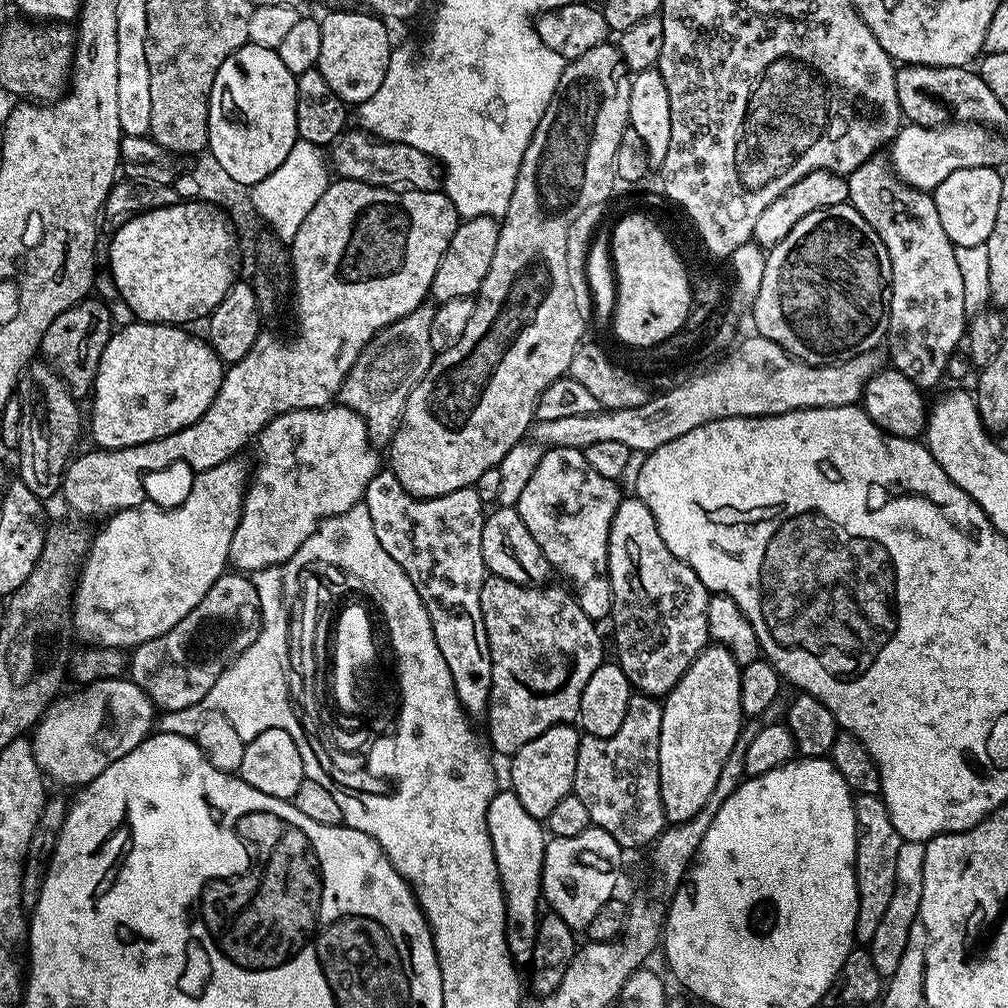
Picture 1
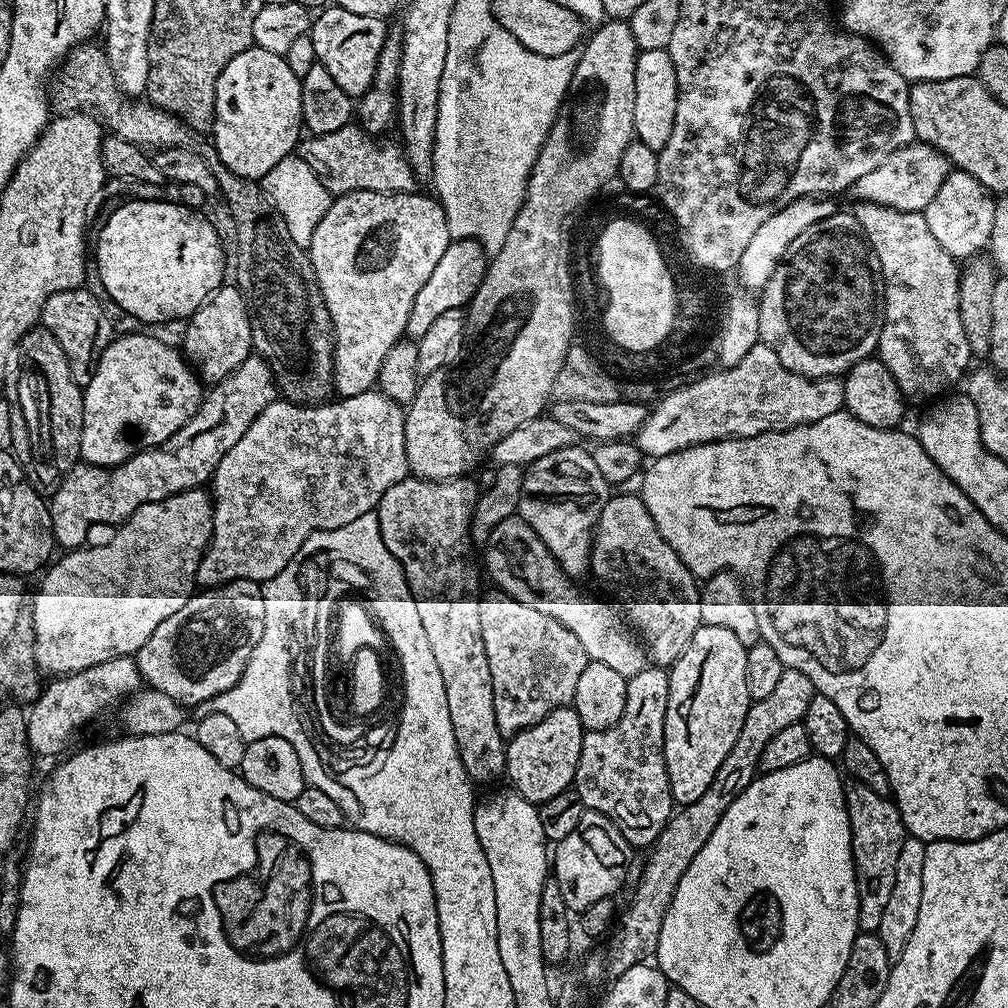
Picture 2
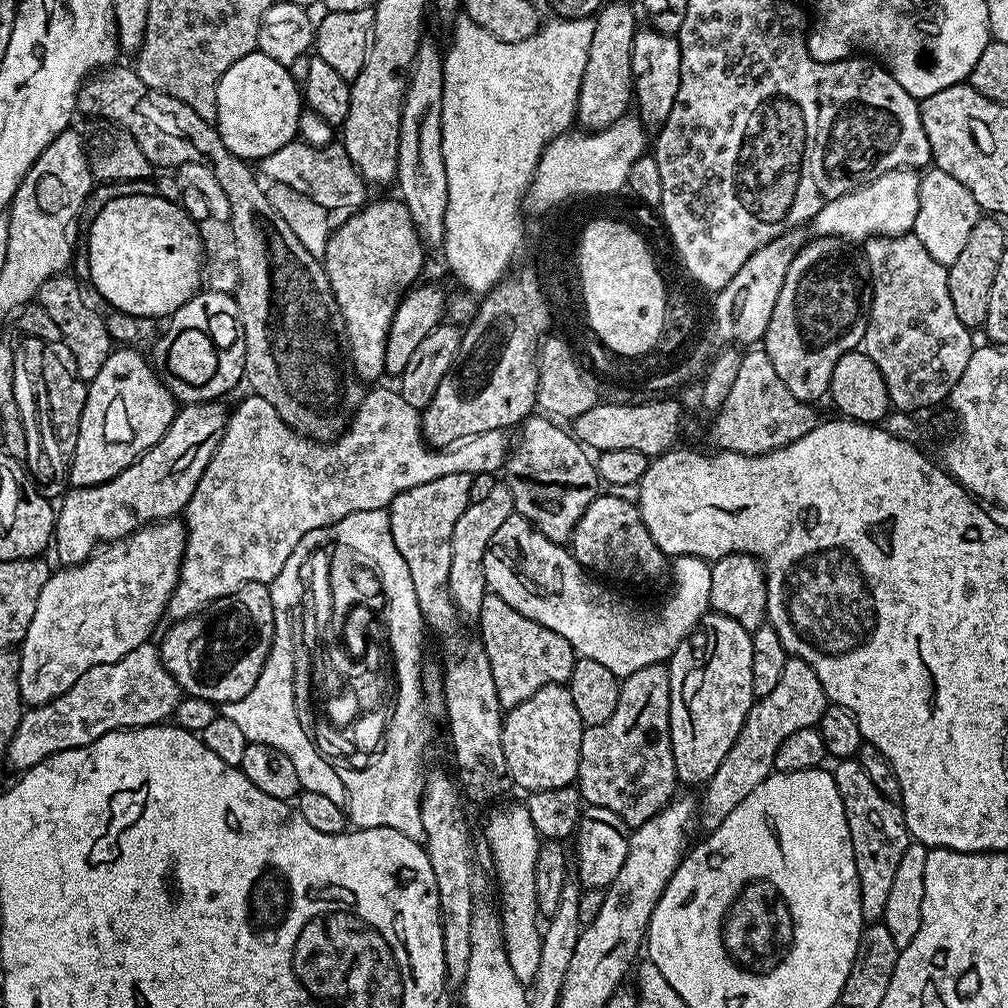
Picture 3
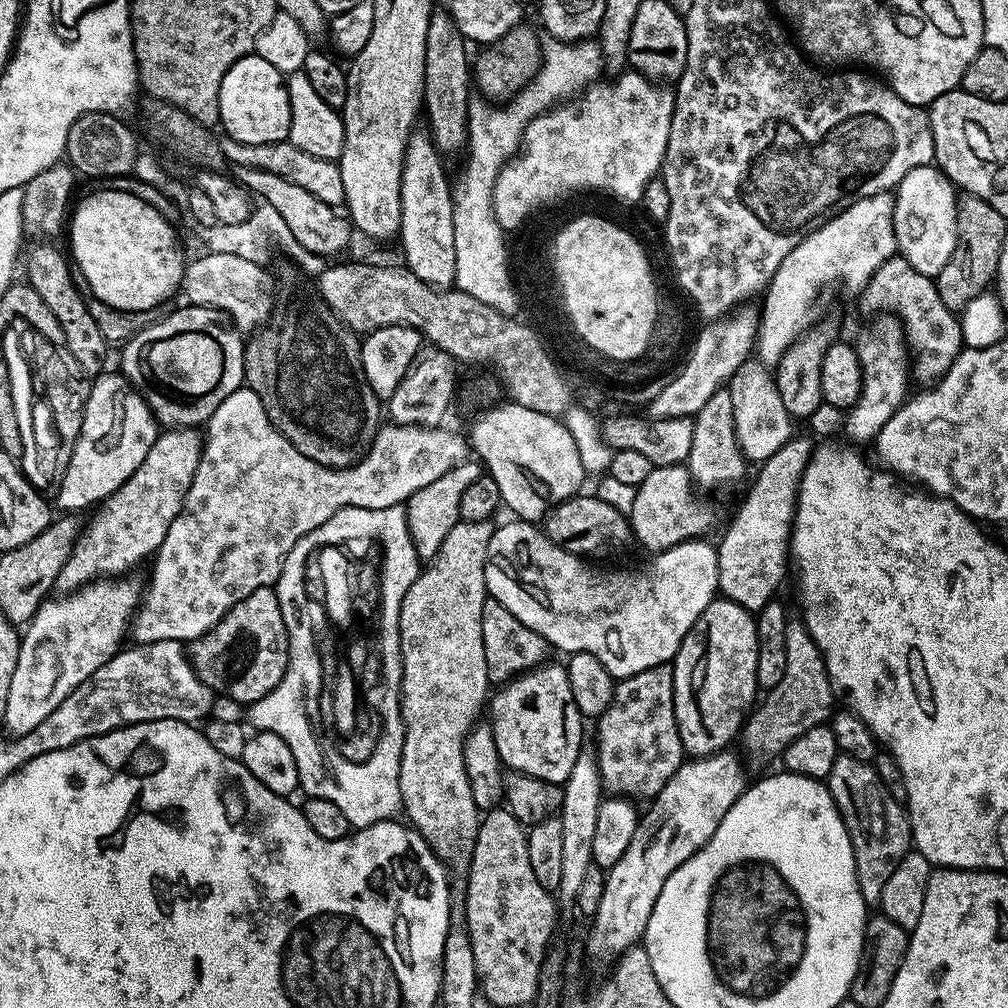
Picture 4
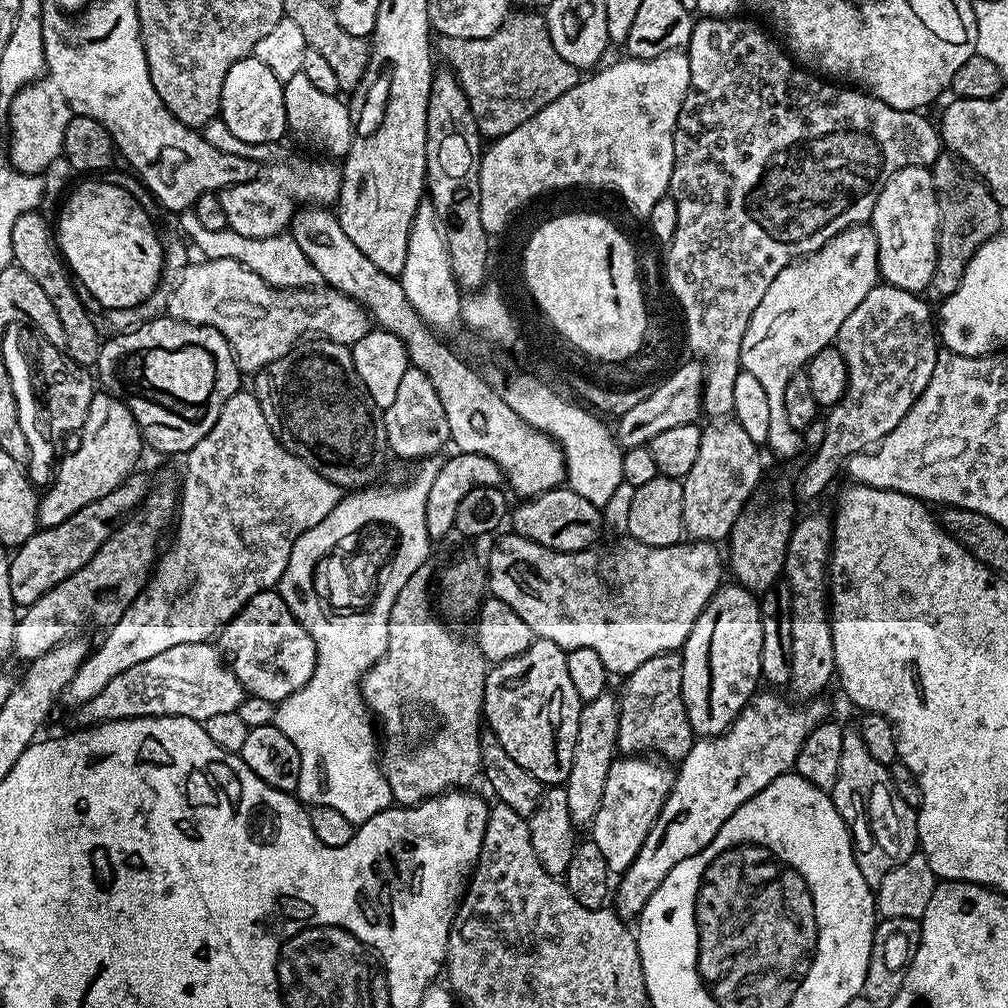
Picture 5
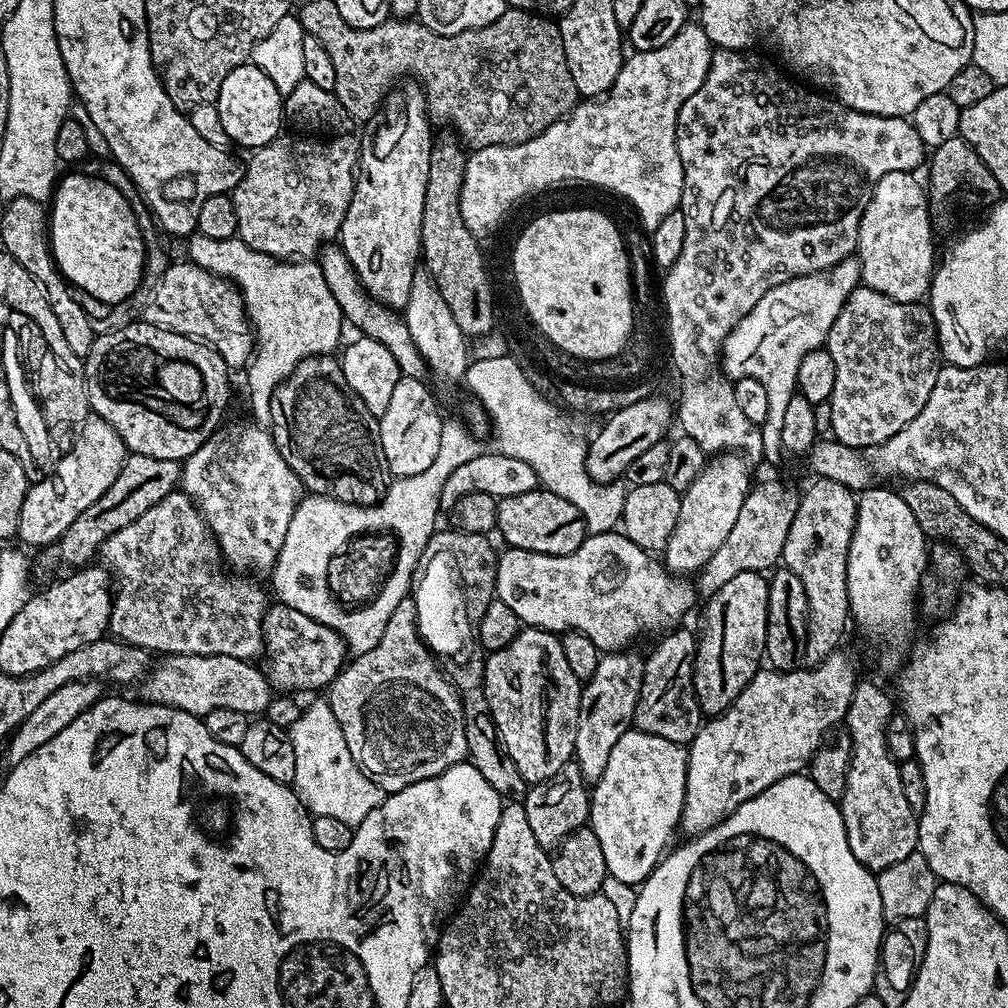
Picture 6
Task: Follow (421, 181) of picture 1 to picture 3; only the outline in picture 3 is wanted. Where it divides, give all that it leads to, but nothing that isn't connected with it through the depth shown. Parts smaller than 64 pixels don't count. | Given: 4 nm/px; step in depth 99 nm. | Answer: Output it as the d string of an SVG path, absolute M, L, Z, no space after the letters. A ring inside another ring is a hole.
M299 138L291 140L286 146L260 160L258 170L273 183L286 184L299 192L305 192L311 200L318 202L318 206L333 213L340 212L343 208L363 208L369 199L369 185L364 183L360 171L356 169L354 162L350 162L343 143L340 142L333 142L324 148L315 148Z

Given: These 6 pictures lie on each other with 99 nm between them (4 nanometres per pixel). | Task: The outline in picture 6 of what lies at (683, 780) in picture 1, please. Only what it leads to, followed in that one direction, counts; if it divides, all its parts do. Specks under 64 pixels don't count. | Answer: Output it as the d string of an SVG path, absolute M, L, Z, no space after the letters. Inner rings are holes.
M747 572L730 578L718 594L707 597L694 662L694 690L705 717L722 715L761 671L765 659L768 585L767 575Z

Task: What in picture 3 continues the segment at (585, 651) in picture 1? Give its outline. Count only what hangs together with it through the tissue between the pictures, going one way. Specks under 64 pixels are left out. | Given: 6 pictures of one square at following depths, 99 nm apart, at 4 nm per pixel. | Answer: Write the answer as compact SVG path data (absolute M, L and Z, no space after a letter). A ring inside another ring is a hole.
M491 594L482 598L478 623L478 639L490 662L490 674L494 674L494 686L498 690L501 709L507 710L526 702L526 698L530 698L547 684L567 685L578 657L570 642L562 638L562 634L554 634L554 630L534 622L534 618L518 614L514 606Z

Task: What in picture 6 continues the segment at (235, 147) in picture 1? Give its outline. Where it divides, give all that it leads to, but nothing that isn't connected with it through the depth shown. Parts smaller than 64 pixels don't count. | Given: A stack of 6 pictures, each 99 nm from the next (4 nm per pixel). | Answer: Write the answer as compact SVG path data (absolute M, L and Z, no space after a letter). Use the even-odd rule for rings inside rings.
M249 62L230 70L230 74L226 74L226 82L222 82L222 90L218 90L215 106L222 120L222 127L235 146L237 144L240 148L248 148L247 150L264 148L271 140L281 135L280 120L282 124L284 116L283 99L279 90L274 86L274 82L270 82L270 78L266 78L266 74L262 74L262 70L258 70L256 64Z

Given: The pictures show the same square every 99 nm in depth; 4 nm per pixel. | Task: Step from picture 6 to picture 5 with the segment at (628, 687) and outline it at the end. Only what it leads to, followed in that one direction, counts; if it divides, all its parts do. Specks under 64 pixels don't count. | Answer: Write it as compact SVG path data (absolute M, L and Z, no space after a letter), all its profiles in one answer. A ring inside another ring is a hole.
M612 690L598 694L598 698L587 701L581 707L574 758L566 781L570 798L570 818L577 826L591 825L592 819L598 814L598 806L606 790L606 778L610 774L610 766L618 756L616 739L618 738L619 717L620 701L617 693Z

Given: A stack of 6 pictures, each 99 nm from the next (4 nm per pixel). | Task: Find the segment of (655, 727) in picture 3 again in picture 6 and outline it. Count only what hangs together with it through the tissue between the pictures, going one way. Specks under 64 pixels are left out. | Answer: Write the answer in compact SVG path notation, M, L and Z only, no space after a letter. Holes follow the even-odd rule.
M680 628L669 636L661 635L656 649L647 653L644 661L642 690L638 694L635 727L641 732L666 738L675 744L689 745L698 734L702 713L694 690L694 662L696 661L697 633Z

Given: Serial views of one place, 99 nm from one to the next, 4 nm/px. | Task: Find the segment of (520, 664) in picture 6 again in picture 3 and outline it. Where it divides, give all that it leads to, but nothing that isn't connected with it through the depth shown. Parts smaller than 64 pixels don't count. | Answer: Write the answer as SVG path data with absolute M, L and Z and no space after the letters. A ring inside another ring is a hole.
M547 684L526 698L518 706L507 709L503 713L502 750L506 754L506 766L513 785L524 788L525 793L538 790L554 790L558 786L572 784L578 774L578 758L582 750L582 734L585 724L578 718L578 710L574 710L574 698L570 698L570 690L562 684Z

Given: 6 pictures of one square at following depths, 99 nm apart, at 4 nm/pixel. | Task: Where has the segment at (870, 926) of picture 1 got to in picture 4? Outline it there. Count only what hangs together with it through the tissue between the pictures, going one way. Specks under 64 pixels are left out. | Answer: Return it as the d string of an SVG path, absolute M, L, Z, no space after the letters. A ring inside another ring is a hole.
M843 754L834 762L826 781L828 793L834 798L844 824L848 827L848 837L852 839L852 853L856 863L858 890L869 906L879 905L882 889L894 866L913 847L912 825L908 823L905 805L888 793L888 787L880 780L875 767L869 761L850 758Z

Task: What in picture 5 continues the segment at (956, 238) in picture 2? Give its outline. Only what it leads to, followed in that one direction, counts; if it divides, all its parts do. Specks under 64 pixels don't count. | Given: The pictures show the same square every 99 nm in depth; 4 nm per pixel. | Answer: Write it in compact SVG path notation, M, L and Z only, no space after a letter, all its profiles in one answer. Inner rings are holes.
M915 164L895 172L886 186L882 186L882 194L878 194L870 226L878 242L883 283L907 292L923 293L931 285L936 269L936 239L940 233L938 202L931 171L923 164Z

